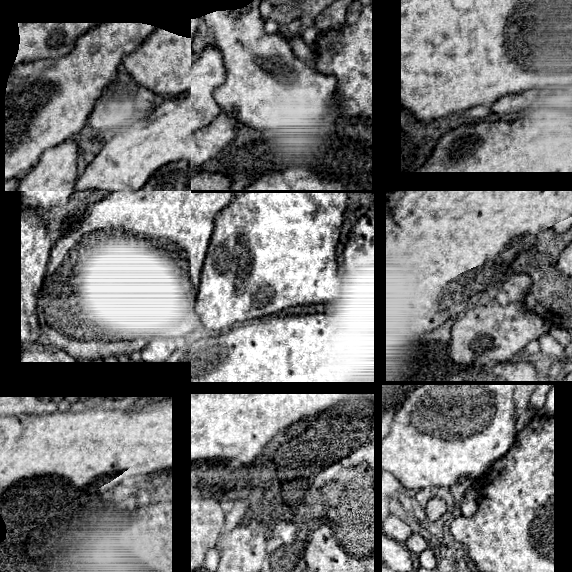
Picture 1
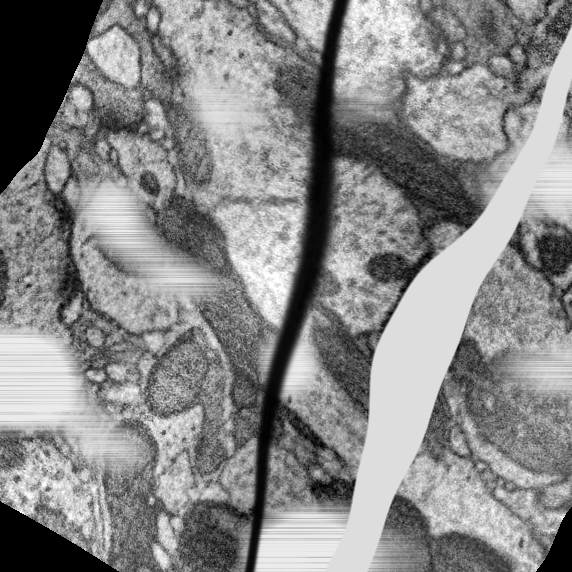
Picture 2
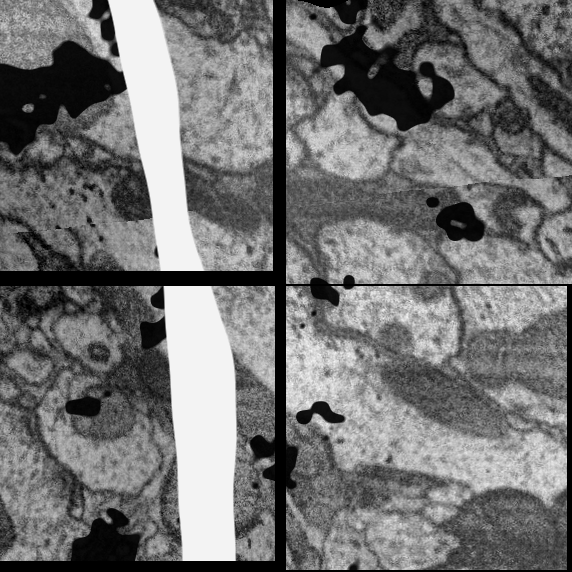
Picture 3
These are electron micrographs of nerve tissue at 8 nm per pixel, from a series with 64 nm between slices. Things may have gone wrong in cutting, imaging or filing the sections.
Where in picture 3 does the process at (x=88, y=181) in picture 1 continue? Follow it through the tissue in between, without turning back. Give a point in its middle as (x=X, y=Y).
(x=440, y=156)

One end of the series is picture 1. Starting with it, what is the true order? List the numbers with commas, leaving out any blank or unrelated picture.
1, 2, 3

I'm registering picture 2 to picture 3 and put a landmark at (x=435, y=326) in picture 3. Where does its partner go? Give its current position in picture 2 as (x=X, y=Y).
(x=371, y=299)

